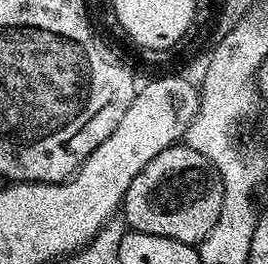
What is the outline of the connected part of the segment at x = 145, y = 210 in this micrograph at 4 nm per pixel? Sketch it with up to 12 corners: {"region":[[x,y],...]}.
{"region":[[167,147],[130,181],[133,231],[198,245],[222,213],[222,177]]}

